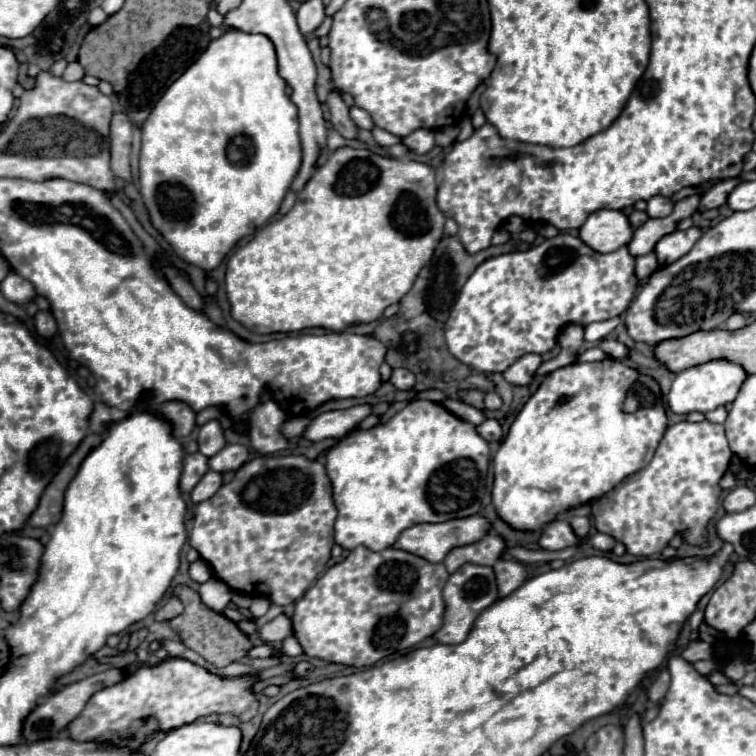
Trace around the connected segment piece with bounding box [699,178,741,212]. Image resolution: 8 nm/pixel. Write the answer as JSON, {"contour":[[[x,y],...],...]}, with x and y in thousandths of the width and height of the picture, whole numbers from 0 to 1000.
{"contour":[[[962,235],[954,238],[948,243],[943,243],[930,259],[927,259],[927,270],[925,270],[925,280],[933,280],[938,275],[951,275],[962,267],[962,259],[967,257],[967,251],[980,241],[980,235]]]}

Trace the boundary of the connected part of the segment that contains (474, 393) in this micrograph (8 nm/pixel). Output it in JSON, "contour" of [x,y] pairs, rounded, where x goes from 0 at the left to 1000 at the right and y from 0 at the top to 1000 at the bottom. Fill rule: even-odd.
{"contour":[[[610,516],[607,519],[607,526],[620,534],[620,537],[628,537],[628,540],[639,540],[639,526],[642,526],[642,519],[636,516]]]}

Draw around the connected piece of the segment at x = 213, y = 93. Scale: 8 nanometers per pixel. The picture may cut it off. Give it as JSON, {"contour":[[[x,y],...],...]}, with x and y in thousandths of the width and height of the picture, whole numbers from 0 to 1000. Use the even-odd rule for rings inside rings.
{"contour":[[[313,37],[298,40],[290,50],[279,53],[271,69],[263,71],[263,77],[218,119],[218,124],[210,130],[205,143],[200,146],[197,156],[192,159],[187,177],[189,177],[189,193],[187,193],[187,206],[184,206],[184,254],[189,259],[192,275],[197,280],[202,302],[224,320],[229,333],[245,344],[247,349],[266,352],[266,357],[276,360],[284,357],[295,341],[303,336],[303,331],[311,325],[324,312],[332,312],[340,302],[353,296],[358,286],[366,283],[396,220],[398,220],[399,198],[396,188],[396,159],[393,159],[393,140],[385,135],[385,130],[377,122],[380,111],[377,106],[366,98],[366,74],[364,74],[364,61],[351,45],[327,45]]]}

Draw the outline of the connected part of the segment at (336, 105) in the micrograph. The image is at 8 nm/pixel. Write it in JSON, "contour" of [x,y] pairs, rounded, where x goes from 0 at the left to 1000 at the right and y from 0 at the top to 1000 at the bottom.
{"contour":[[[448,119],[435,122],[433,140],[438,146],[438,159],[435,159],[438,167],[456,183],[472,183],[472,167],[467,164],[464,153],[462,153],[462,143],[456,140]]]}

